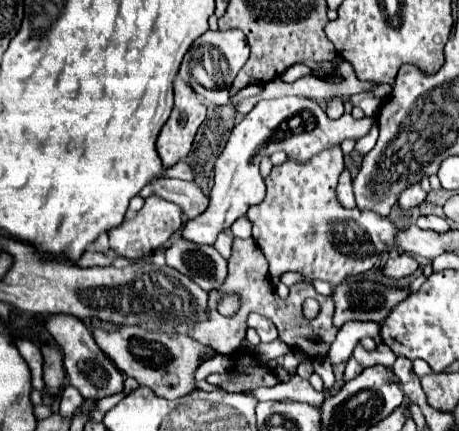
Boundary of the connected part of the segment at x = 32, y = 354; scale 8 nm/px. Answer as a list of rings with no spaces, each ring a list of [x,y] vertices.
[[[26,337],[16,341],[18,351],[22,353],[22,357],[26,359],[30,371],[32,371],[32,385],[34,389],[44,389],[44,377],[42,377],[42,365],[44,365],[44,357],[40,353],[40,349]]]

